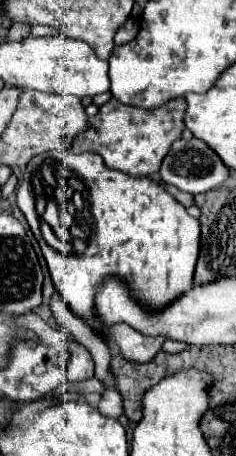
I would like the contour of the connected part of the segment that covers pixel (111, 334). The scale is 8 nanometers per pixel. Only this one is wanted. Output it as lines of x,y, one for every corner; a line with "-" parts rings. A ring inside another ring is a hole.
116,324
108,330
102,330
102,334
110,342
110,346
116,346
116,350
122,356
126,356
128,360
136,360
136,362
152,360
164,342
164,338
144,336
138,330
124,326
124,324

